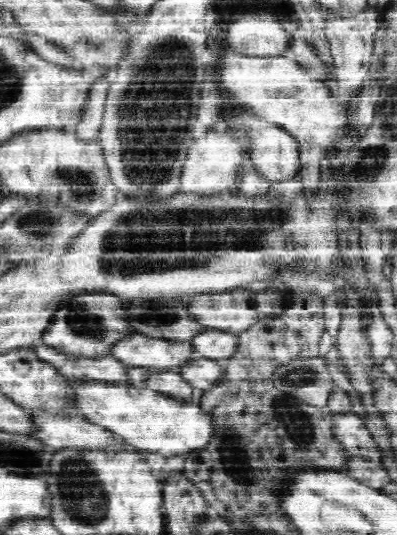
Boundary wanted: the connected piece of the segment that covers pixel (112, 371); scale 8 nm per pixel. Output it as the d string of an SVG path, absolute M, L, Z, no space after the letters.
M39 346L35 350L41 359L55 364L71 380L97 383L126 383L130 380L131 366L115 355L98 359L68 359L55 354L55 350L47 346Z

